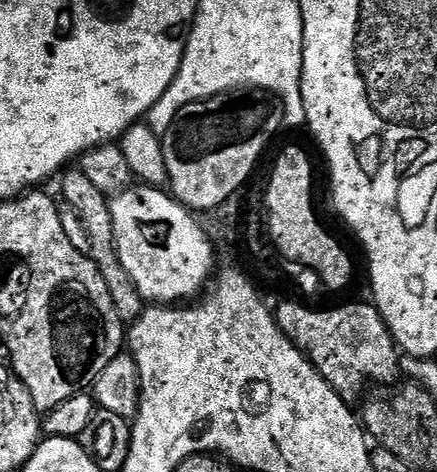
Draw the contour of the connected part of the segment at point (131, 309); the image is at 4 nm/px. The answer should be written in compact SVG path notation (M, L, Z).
M80 168L67 169L61 178L62 194L66 197L65 205L78 213L78 219L81 220L88 232L90 259L100 268L100 272L104 276L104 284L108 284L108 292L112 292L112 304L116 304L116 312L120 316L120 320L123 324L137 322L144 309L144 299L132 284L128 272L124 272L118 259L114 243L114 229L112 228L110 198L104 192L100 192L100 188L96 188L96 184L92 184L92 180L88 180L88 176L84 176L84 172Z

